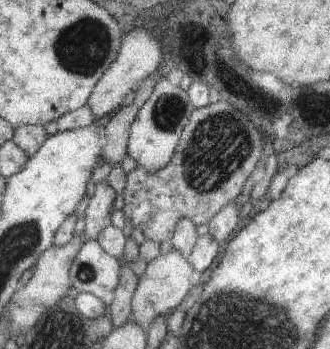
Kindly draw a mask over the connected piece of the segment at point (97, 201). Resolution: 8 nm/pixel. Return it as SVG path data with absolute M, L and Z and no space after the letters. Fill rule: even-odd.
M108 180L95 187L95 192L85 210L83 236L86 242L96 240L104 229L112 225L116 194Z

